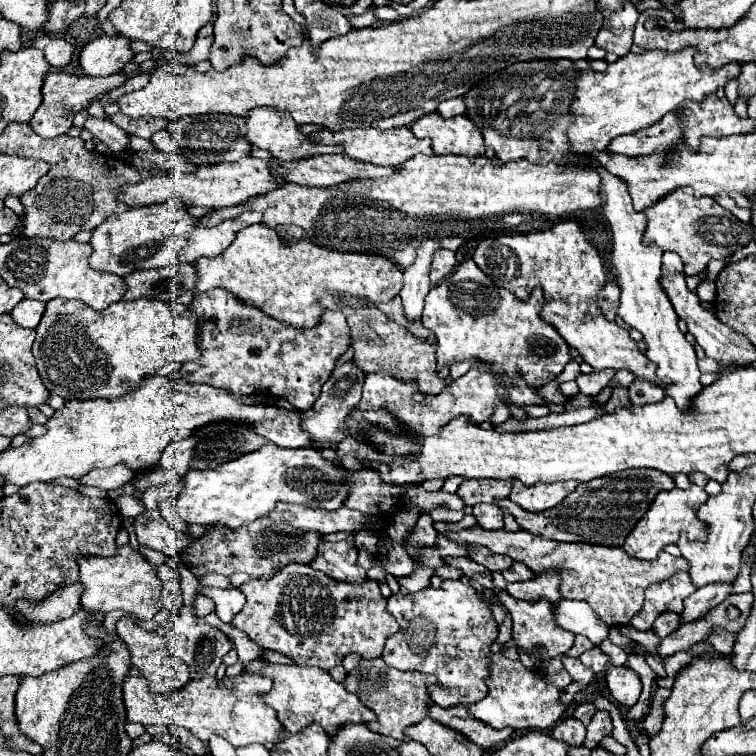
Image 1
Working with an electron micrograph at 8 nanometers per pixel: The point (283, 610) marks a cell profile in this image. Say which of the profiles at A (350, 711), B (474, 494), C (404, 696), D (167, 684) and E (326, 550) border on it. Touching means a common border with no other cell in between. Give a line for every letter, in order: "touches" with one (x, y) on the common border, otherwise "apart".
A: touches (311, 666)
B: apart
C: touches (371, 658)
D: apart
E: touches (333, 577)

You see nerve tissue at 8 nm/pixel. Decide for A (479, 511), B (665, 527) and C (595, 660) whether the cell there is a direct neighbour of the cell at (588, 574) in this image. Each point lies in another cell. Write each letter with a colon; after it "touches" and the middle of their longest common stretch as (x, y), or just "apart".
A: touches (489, 529)
B: touches (638, 557)
C: apart

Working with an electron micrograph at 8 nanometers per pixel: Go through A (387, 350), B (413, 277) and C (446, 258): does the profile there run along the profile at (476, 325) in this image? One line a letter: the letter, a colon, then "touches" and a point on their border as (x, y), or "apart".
A: touches (435, 358)
B: touches (423, 302)
C: touches (445, 277)

